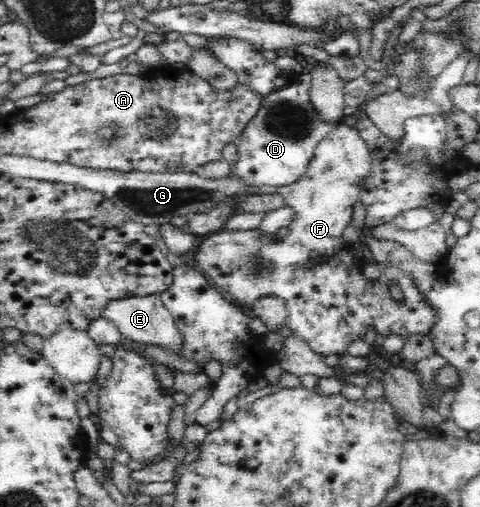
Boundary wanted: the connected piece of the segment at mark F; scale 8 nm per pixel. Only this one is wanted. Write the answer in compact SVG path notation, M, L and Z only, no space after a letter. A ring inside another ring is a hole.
M343 123L331 128L331 132L319 141L311 162L305 174L293 184L279 187L277 192L283 196L283 204L293 208L295 219L291 220L288 231L282 237L275 239L259 229L225 230L207 235L194 252L195 268L218 291L226 295L239 307L249 310L258 298L263 296L278 296L285 301L289 319L288 326L295 335L306 340L313 352L326 357L329 354L343 354L351 342L364 338L365 333L374 326L376 334L386 337L389 334L411 336L425 334L435 324L435 309L427 301L425 293L419 291L413 277L403 269L391 263L384 264L377 280L371 281L363 274L362 256L357 245L347 243L343 239L345 230L355 218L354 204L359 200L365 178L370 173L373 157L367 141L355 128ZM396 280L403 298L394 300L389 293L387 284Z

